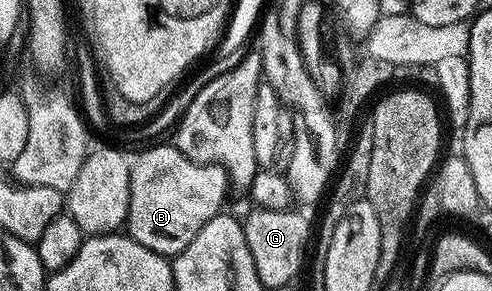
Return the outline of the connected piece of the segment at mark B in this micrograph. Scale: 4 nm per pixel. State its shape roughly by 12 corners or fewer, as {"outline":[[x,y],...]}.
{"outline":[[176,145],[129,169],[127,234],[176,257],[222,210],[227,176]]}

